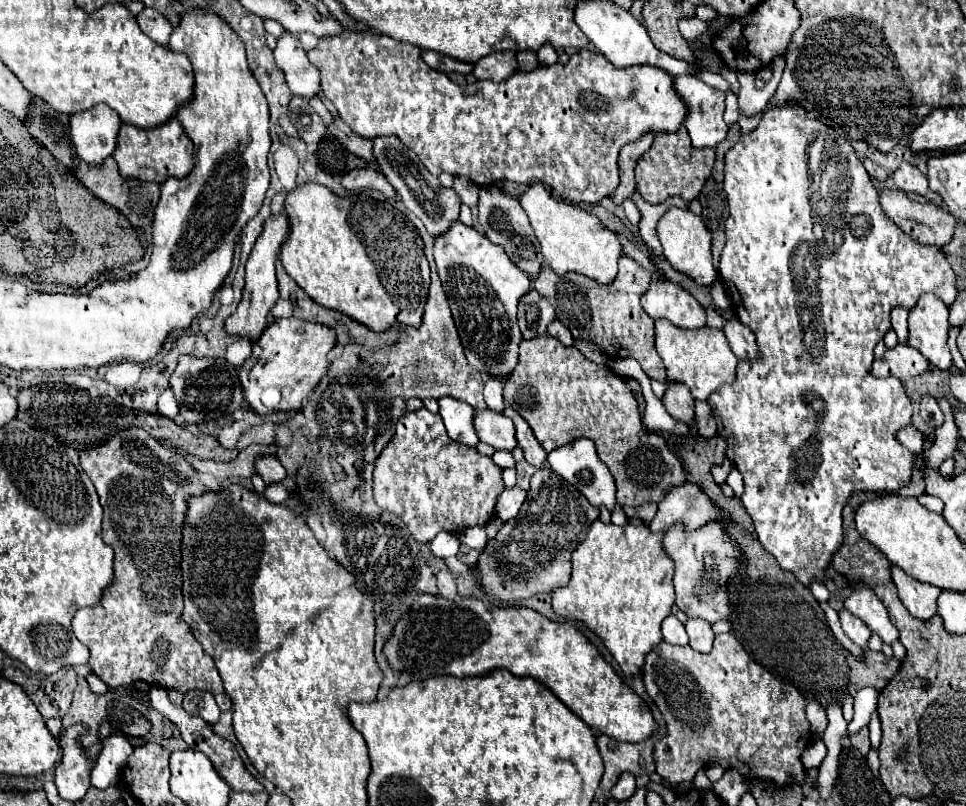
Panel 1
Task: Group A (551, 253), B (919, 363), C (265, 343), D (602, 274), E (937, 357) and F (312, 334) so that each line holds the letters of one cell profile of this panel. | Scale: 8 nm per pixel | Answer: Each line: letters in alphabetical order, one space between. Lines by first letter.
A D
B
C F
E

